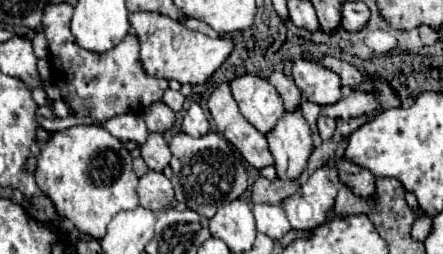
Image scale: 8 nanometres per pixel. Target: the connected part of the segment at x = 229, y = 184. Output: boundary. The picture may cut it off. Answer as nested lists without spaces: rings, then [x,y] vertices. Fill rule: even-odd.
[[[177,133],[171,139],[169,149],[173,153],[171,183],[175,187],[175,199],[183,201],[189,209],[197,211],[199,215],[211,219],[221,205],[239,199],[247,191],[245,167],[237,159],[227,139],[223,139],[219,133],[207,133],[205,137],[191,137],[187,133]]]

